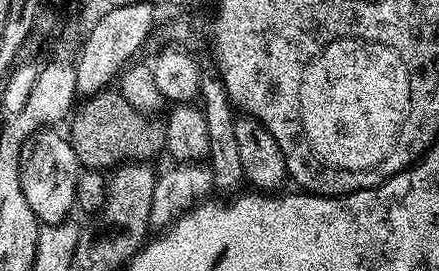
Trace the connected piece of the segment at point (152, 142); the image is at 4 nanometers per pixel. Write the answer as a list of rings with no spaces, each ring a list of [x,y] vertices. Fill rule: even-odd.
[[[117,90],[97,92],[82,99],[68,124],[67,139],[78,156],[80,167],[85,170],[112,170],[119,164],[149,162],[154,159],[152,156],[165,152],[164,123],[135,110],[135,106],[131,106],[131,102],[127,102]]]

